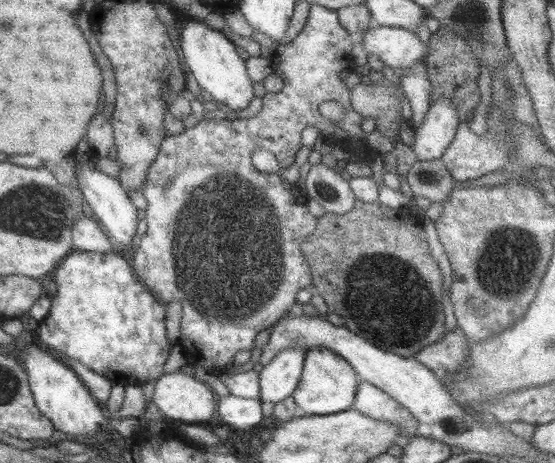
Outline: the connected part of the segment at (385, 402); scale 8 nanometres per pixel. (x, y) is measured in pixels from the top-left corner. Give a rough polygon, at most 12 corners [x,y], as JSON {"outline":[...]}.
{"outline":[[358,381],[352,408],[370,419],[418,436],[414,416],[366,381]]}

